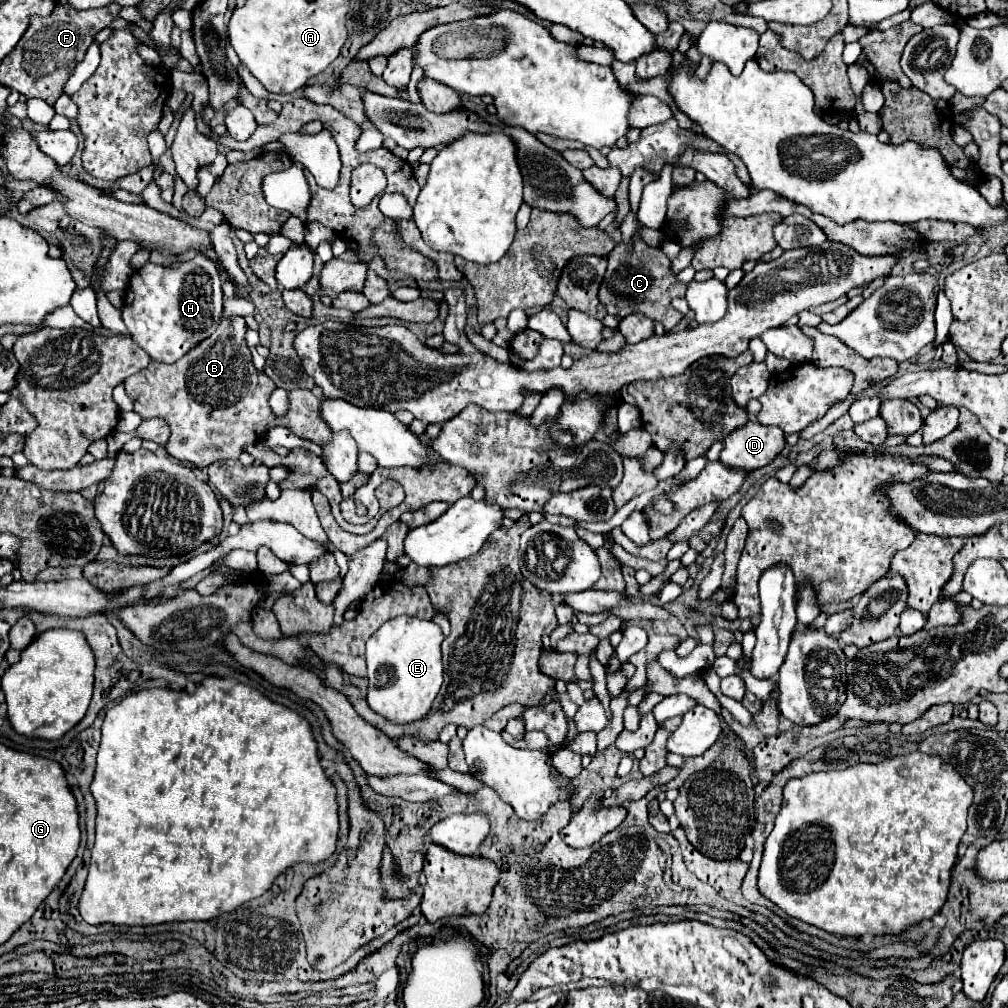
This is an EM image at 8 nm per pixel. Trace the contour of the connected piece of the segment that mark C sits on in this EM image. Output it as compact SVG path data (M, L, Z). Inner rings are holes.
M635 233L633 253L629 255L623 243L617 243L615 249L607 255L609 267L605 273L605 279L599 287L599 301L607 309L607 313L617 317L627 317L631 313L643 313L649 319L661 321L665 325L665 331L671 331L675 323L681 321L683 315L675 315L675 309L671 307L673 297L685 295L685 285L671 275L669 265L671 261L663 255L663 251L657 247L649 247L641 241L639 233Z

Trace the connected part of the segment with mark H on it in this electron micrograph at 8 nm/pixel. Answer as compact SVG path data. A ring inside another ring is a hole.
M197 253L191 261L177 261L169 267L145 263L139 271L131 275L129 287L125 291L125 305L123 305L123 321L133 337L133 341L149 353L153 361L173 363L181 359L189 349L199 345L207 339L219 325L223 313L223 289L221 289L221 275L213 259L207 255Z

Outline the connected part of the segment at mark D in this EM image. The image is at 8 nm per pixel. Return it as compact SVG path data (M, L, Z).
M747 421L743 427L739 427L739 431L733 431L731 435L727 435L723 443L725 443L725 449L721 451L721 459L727 467L739 467L745 471L753 471L753 469L769 465L775 459L775 455L783 451L785 431L781 427L761 425L759 421Z

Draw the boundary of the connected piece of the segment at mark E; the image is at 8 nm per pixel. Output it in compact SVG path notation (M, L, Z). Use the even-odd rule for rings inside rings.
M395 617L385 621L367 641L367 701L371 709L395 723L423 719L443 683L443 639L441 627L431 621L421 621L417 617Z

